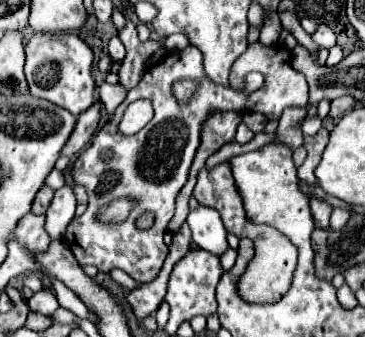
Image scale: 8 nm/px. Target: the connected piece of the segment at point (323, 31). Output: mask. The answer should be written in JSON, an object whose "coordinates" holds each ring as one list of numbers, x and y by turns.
{"coordinates":[[318,25,316,31,312,33,312,41,318,47,332,47,336,43,336,35,334,35,334,31,328,25]]}

